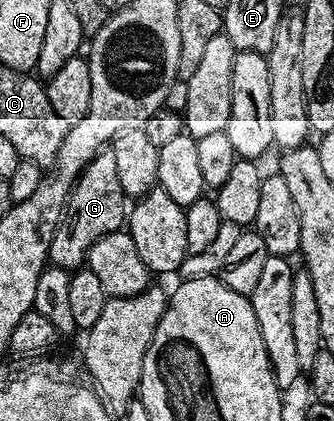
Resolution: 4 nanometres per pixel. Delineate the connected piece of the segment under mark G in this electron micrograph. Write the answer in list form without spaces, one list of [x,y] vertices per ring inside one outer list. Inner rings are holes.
[[[110,148],[99,151],[93,160],[79,174],[75,187],[67,198],[67,208],[59,221],[57,232],[47,253],[50,265],[60,266],[62,270],[74,272],[87,261],[87,253],[101,236],[116,233],[125,222],[125,199],[121,183],[117,177],[117,163]]]

